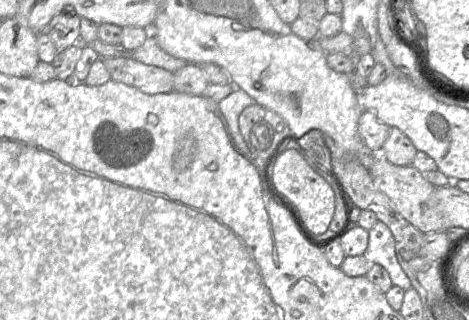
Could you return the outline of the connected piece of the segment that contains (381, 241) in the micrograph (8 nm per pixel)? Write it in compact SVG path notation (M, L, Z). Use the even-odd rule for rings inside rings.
M382 221L368 231L369 240L364 256L370 262L383 266L392 281L392 285L408 290L412 287L410 279L398 263L394 236L389 227Z

